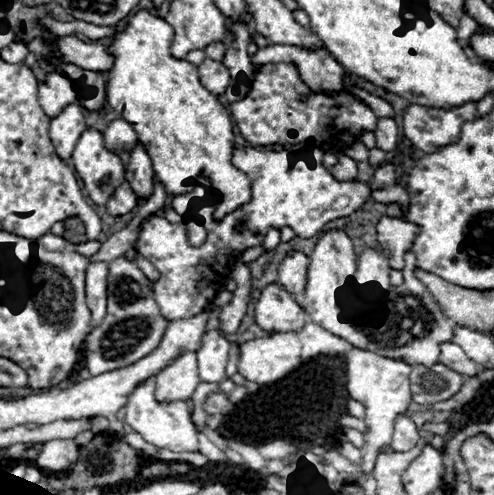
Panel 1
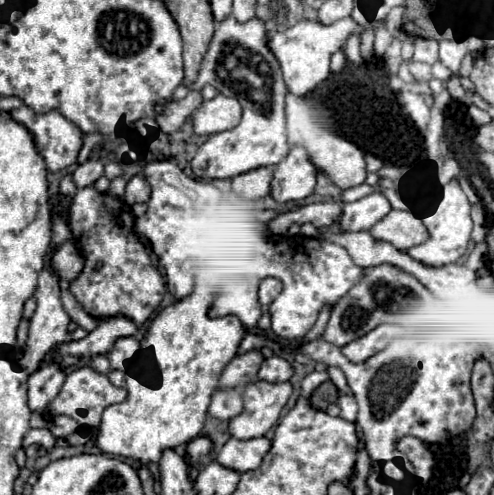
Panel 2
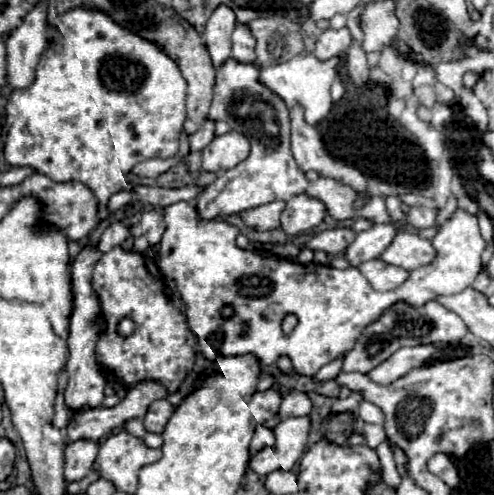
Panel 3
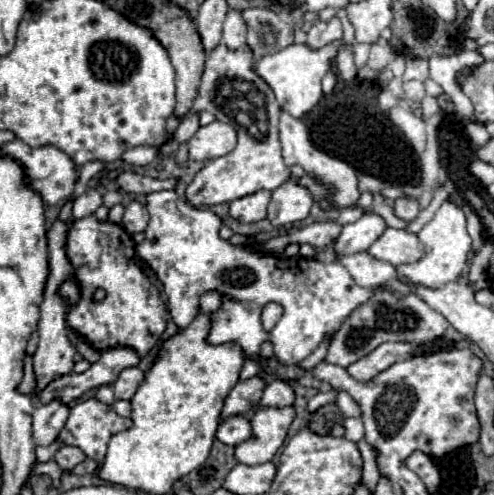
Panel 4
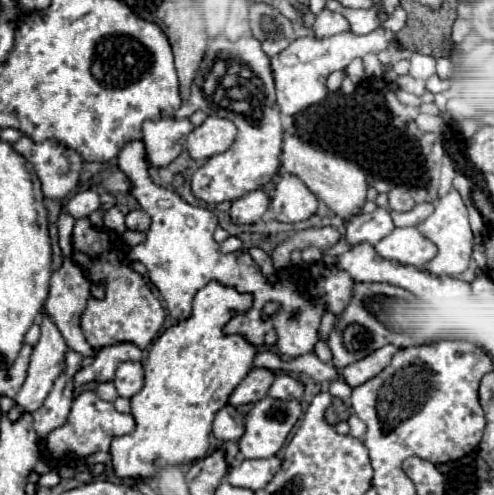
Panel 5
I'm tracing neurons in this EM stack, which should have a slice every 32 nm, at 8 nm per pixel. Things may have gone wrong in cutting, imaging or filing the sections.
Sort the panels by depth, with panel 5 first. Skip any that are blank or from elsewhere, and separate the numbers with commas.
5, 1, 2, 4, 3

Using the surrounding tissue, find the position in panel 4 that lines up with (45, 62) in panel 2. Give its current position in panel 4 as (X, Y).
(38, 94)

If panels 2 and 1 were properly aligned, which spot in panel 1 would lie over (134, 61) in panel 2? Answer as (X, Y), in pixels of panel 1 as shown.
(459, 231)

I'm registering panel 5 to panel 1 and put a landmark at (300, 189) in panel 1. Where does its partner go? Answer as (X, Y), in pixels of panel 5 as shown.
(177, 246)

